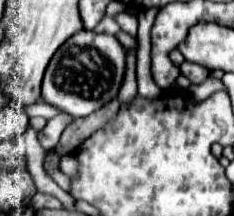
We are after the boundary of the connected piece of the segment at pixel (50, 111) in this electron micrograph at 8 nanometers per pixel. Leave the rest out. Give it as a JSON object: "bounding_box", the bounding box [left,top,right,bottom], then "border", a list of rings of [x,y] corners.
{"bounding_box":[26,102,58,118],"border":[[[34,102],[34,104],[28,104],[26,108],[26,114],[32,118],[32,116],[48,116],[48,118],[52,118],[52,116],[56,116],[58,114],[58,110],[54,108],[54,106],[50,106],[50,104],[46,104],[46,102]]]}

